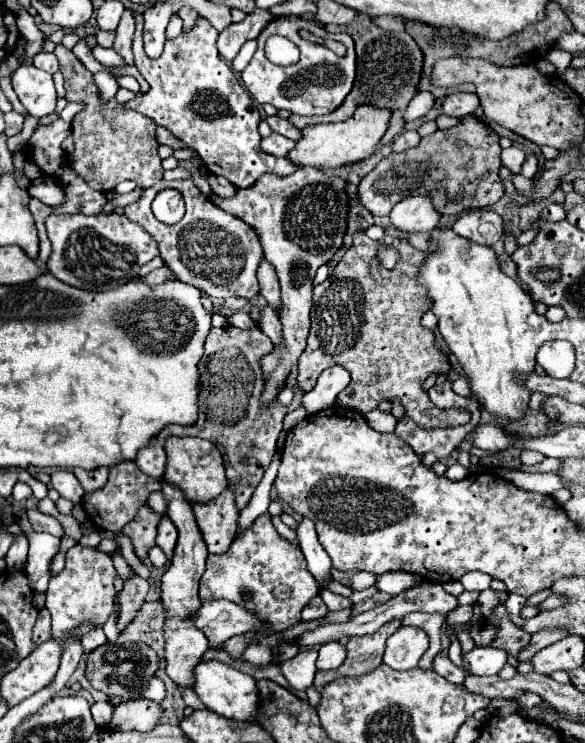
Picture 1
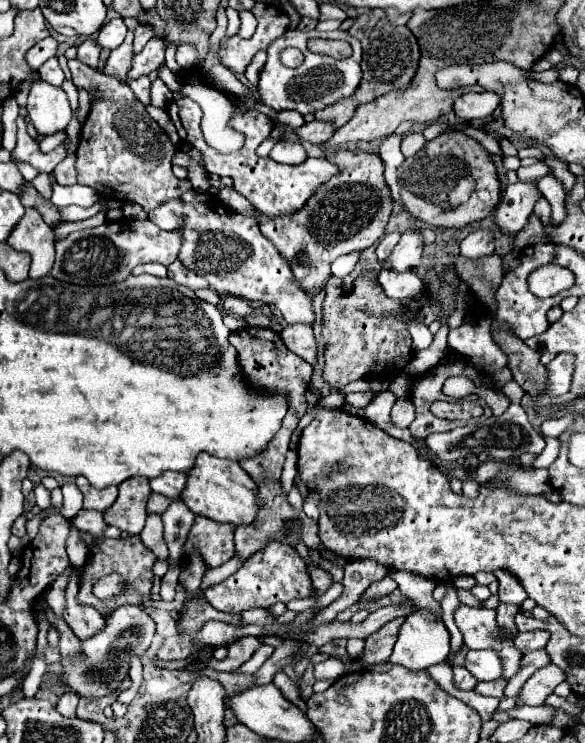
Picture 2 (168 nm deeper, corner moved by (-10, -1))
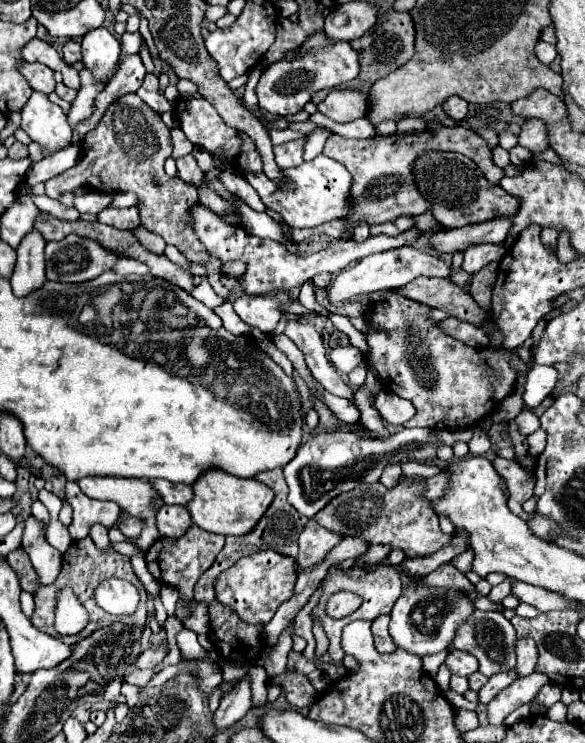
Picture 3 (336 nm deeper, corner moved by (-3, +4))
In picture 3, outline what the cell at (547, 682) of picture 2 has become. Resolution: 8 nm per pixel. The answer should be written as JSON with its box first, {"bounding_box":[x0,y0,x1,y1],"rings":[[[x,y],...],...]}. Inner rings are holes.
{"bounding_box":[489,671,549,725],"rings":[[[533,671],[529,677],[517,677],[505,691],[501,691],[489,705],[489,723],[491,725],[503,725],[503,719],[515,711],[517,707],[521,707],[523,703],[531,701],[537,691],[547,683],[549,679],[543,677],[543,673]]]}

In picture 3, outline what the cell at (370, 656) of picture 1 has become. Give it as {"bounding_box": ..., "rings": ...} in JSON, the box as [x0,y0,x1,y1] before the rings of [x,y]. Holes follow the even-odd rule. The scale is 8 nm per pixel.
{"bounding_box":[371,615,397,653],"rings":[[[381,615],[381,617],[377,617],[377,621],[373,621],[373,627],[371,627],[373,639],[375,639],[375,649],[379,653],[393,653],[397,649],[387,631],[389,621],[391,621],[391,615]]]}

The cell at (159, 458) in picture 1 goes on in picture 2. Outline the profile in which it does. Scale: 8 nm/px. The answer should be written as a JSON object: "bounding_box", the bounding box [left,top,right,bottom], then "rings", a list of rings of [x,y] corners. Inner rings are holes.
{"bounding_box":[150,472,186,500],"rings":[[[164,472],[160,478],[150,480],[150,486],[154,492],[170,498],[170,500],[178,500],[186,488],[186,474],[180,472]]]}

